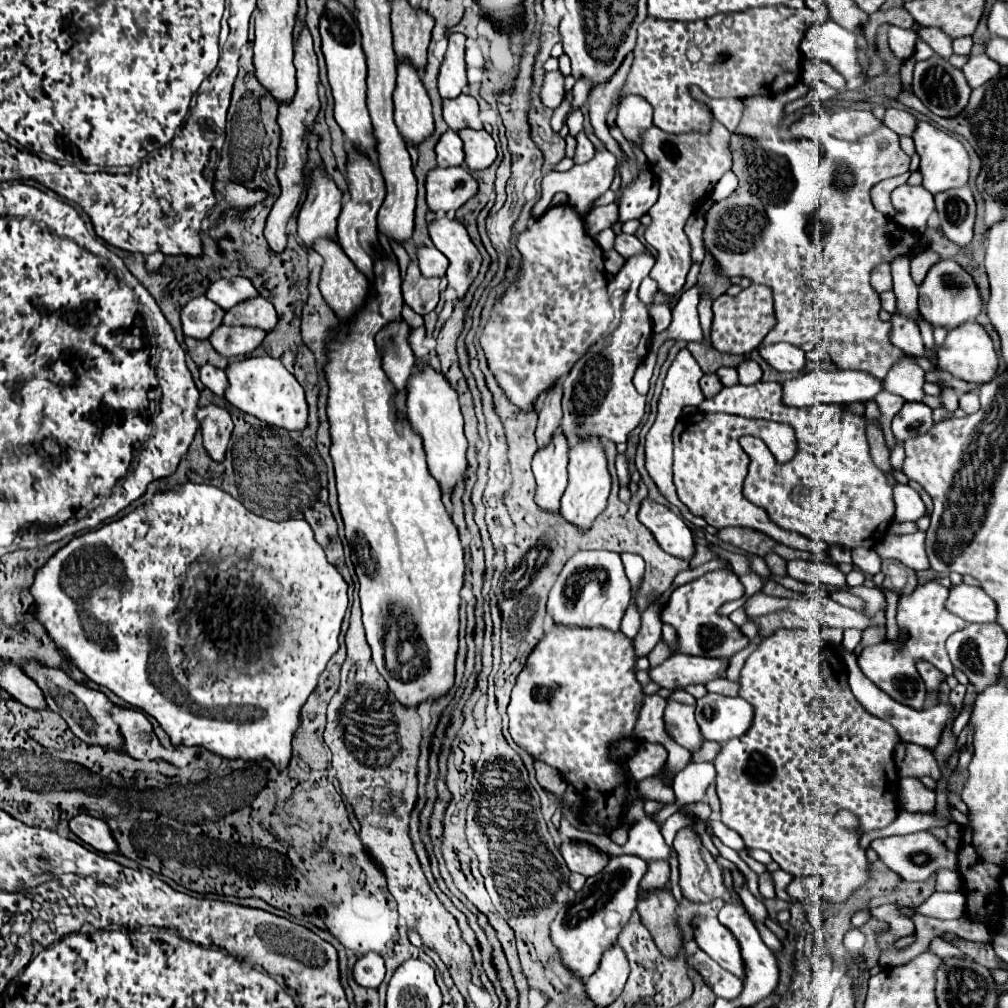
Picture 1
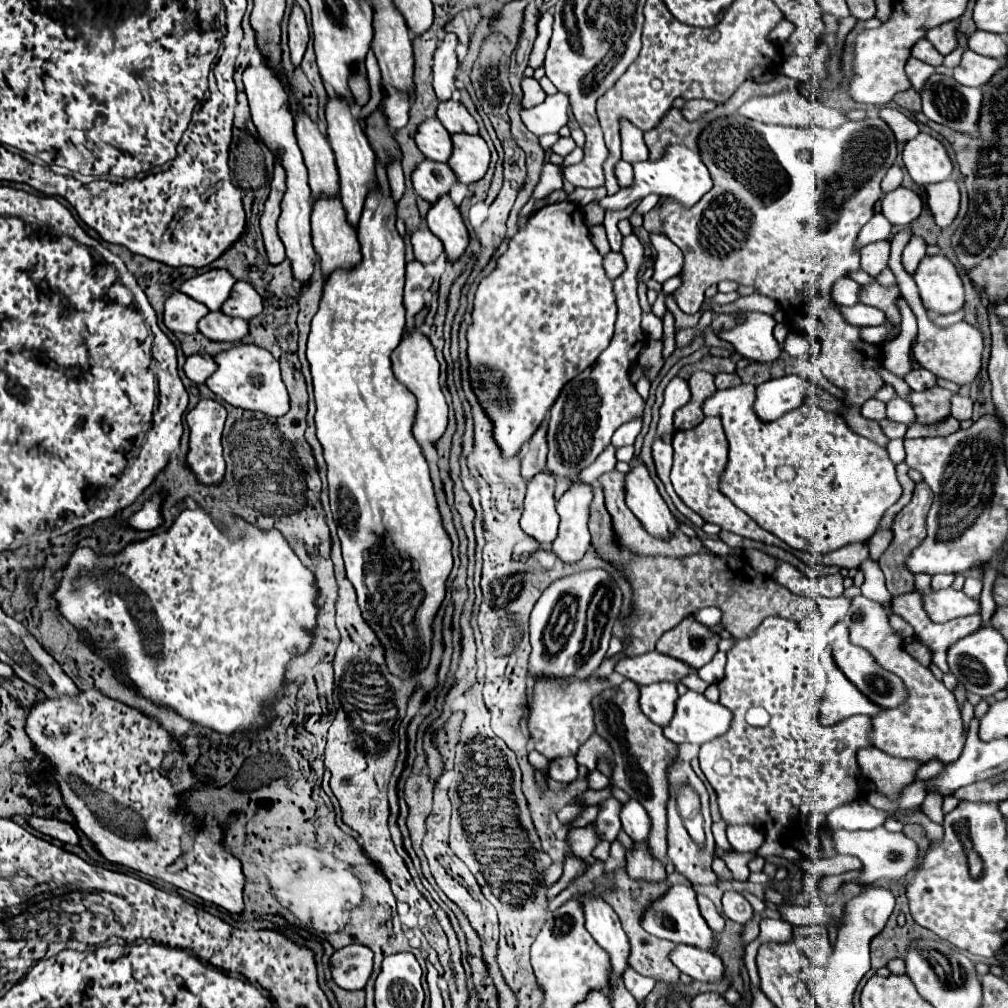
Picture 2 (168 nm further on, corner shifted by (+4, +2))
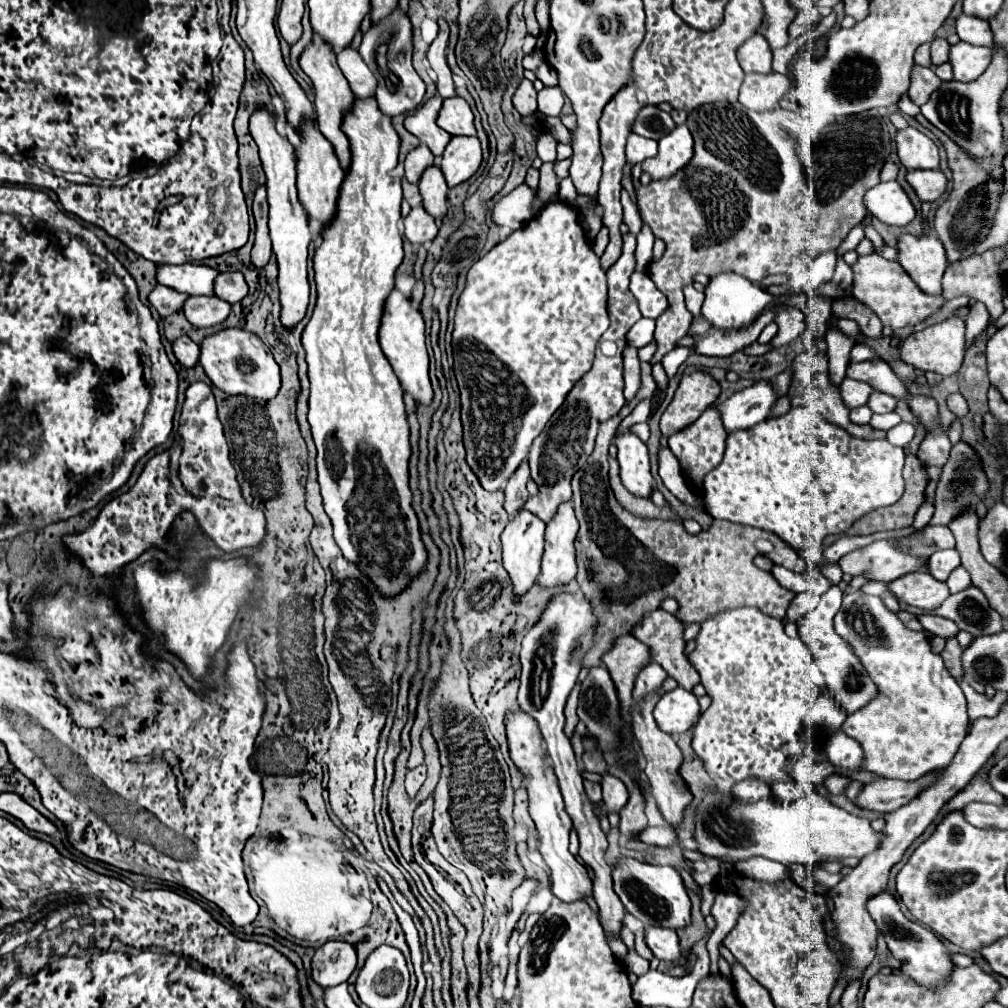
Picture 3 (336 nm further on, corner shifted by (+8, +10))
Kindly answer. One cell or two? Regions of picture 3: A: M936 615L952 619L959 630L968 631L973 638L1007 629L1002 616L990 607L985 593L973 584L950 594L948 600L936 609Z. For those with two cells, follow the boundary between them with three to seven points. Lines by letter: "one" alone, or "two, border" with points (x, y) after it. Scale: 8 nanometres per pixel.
A: one

